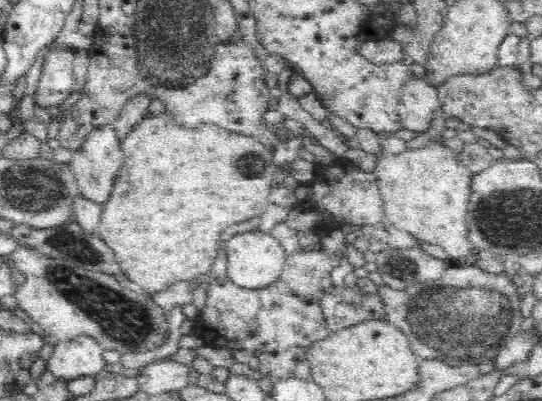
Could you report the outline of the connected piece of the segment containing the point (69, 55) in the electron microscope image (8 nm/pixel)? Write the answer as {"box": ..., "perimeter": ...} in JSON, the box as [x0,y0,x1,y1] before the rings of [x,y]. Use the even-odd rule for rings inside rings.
{"box":[34,49,77,111],"perimeter":[[[74,49],[52,50],[45,59],[38,80],[34,102],[37,106],[55,111],[77,86],[73,77]]]}

